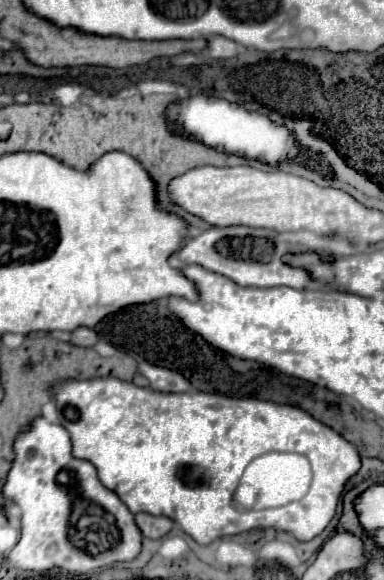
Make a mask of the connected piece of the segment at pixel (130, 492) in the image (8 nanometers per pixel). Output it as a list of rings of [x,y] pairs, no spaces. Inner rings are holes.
[[[89,379],[89,381],[65,381],[55,387],[55,403],[59,409],[59,421],[69,431],[73,441],[73,455],[91,461],[97,469],[101,483],[119,495],[131,513],[149,513],[169,517],[199,545],[209,545],[219,537],[237,535],[257,527],[273,527],[291,533],[299,541],[311,541],[333,519],[343,485],[359,471],[359,453],[351,443],[337,435],[331,427],[325,427],[311,415],[305,415],[299,407],[279,405],[261,399],[237,399],[213,393],[161,393],[149,387],[137,387],[123,379]],[[265,453],[301,453],[309,459],[313,469],[313,481],[309,493],[295,503],[247,511],[247,523],[243,513],[231,505],[231,497],[239,485],[245,467]]]

